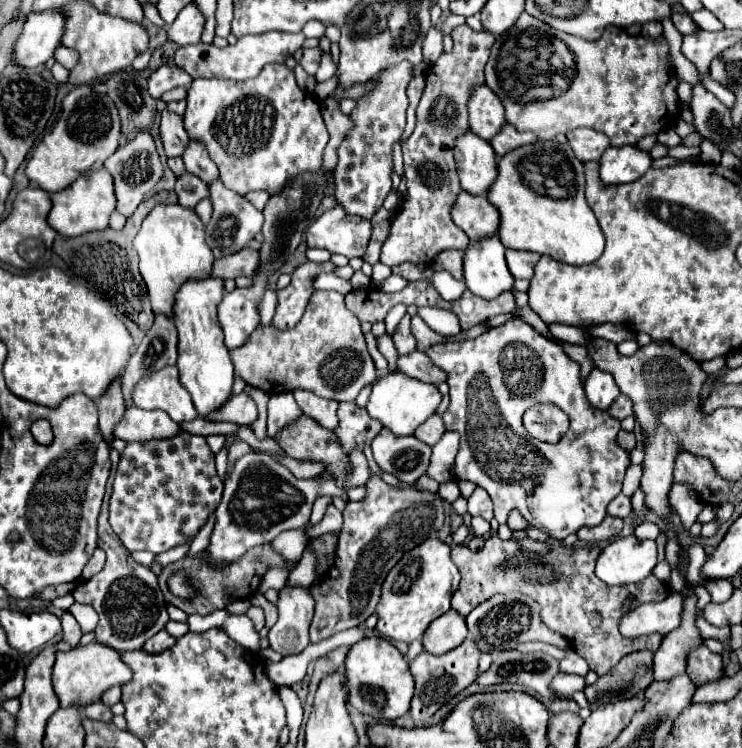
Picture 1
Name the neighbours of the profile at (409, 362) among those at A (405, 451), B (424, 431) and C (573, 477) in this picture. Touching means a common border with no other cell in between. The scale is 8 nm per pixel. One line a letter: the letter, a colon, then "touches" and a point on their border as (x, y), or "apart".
A: apart
B: apart
C: touches (436, 365)

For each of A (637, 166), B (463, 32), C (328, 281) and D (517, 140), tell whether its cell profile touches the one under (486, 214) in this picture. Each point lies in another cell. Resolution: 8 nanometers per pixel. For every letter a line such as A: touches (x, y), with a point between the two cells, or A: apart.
A: apart
B: touches (454, 221)
C: apart
D: apart

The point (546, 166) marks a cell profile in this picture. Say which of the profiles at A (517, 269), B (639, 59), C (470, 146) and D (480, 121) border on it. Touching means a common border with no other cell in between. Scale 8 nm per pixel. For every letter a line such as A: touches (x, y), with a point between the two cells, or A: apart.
A: touches (524, 250)
B: touches (547, 140)
C: touches (496, 177)
D: apart

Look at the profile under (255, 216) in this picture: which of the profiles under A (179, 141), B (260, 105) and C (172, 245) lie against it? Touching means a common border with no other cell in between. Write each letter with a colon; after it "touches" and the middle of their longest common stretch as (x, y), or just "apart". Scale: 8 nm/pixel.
A: apart
B: touches (230, 188)
C: touches (207, 242)

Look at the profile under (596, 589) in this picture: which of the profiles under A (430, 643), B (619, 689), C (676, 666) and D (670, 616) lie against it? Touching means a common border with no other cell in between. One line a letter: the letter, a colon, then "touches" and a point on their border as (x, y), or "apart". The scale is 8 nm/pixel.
A: touches (458, 611)
B: touches (622, 659)
C: touches (660, 645)
D: touches (620, 619)

